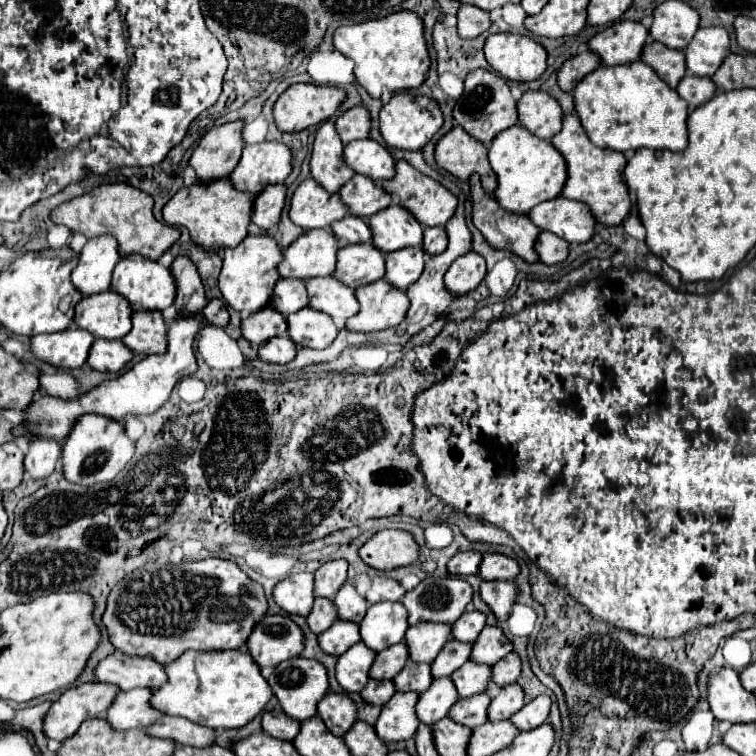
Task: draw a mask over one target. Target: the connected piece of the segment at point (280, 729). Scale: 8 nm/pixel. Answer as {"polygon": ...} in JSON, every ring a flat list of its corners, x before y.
{"polygon":[[277,707,273,711,265,711,261,723,263,723,265,733,277,739,285,739,285,741,293,741,301,729,301,723,287,717,283,711,277,715]]}

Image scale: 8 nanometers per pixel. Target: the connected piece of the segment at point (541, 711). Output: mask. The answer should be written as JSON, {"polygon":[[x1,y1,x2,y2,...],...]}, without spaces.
{"polygon":[[539,695,533,701,529,701,519,713,515,713,511,717,511,721,521,731,529,731,529,729,535,729,547,721,549,709,551,709,551,699,547,695]]}

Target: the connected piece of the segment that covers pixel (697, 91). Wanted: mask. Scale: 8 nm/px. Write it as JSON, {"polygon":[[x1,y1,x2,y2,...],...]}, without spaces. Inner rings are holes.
{"polygon":[[685,75,679,85,677,85,677,93,681,99,685,99,691,107,699,107,703,103,707,103,713,95,715,95,715,85,711,79,701,79,695,75]]}

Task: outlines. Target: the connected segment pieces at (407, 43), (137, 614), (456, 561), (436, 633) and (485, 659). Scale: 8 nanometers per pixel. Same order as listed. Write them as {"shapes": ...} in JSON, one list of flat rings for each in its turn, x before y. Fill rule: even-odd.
{"shapes":[[[399,11,351,27,337,27,333,45,339,53,355,61,355,79,373,99,379,99,385,91,397,93,403,89,417,89,425,81,431,65,423,39,423,23,411,11]],[[209,557,195,563,167,563,161,569,149,563,131,573,111,591,103,625,119,651,151,655,167,665,187,649,223,651,243,647,267,609,263,585,249,579,235,561]],[[463,551,457,553,449,563,447,569,451,575,471,575,477,573,479,565,481,565,481,553,479,551]],[[421,621,409,627,405,643,409,647,411,661,431,663,449,639,451,639,451,625]],[[487,625,483,633,477,637,477,641,473,643,471,661,495,665,501,657,505,657,511,651,513,651,513,643,507,639,503,629,497,625]]]}

